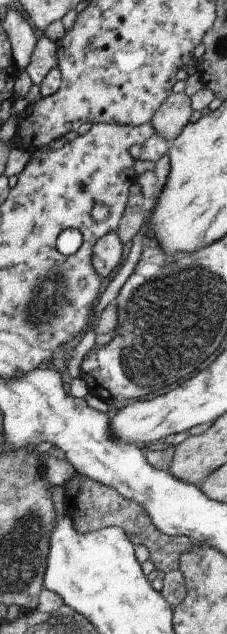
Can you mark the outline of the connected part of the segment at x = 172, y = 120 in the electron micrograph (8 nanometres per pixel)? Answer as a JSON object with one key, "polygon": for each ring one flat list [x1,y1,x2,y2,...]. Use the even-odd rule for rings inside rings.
{"polygon":[[171,93,161,104,160,109,151,117,154,134,166,141,174,141,187,126,192,117,190,96]]}

